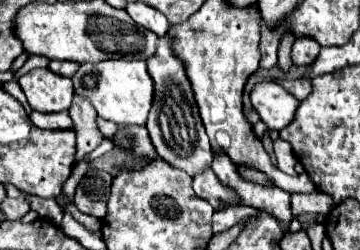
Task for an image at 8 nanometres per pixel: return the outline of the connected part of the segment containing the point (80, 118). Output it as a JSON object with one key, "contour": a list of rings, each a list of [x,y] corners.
{"contour":[[[74,97],[68,111],[70,111],[70,117],[74,121],[74,129],[76,129],[74,161],[78,163],[104,141],[104,135],[100,133],[100,129],[96,125],[98,113],[96,113],[96,109],[92,109],[92,105],[88,101],[84,101],[82,97]]]}

